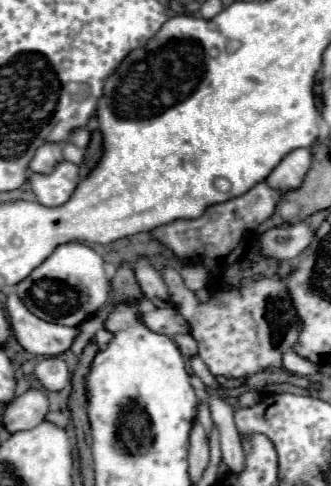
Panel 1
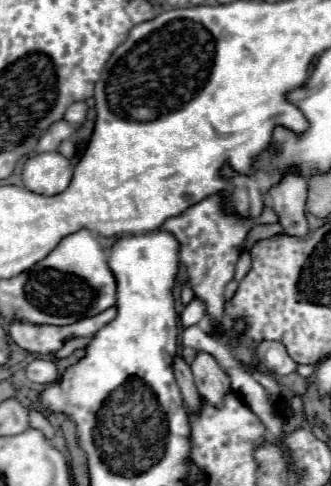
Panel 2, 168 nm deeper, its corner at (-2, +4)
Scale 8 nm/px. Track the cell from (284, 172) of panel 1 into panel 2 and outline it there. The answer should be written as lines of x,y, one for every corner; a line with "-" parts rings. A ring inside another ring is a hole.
287,172
283,182
269,192
271,208
277,214
283,232
295,238
305,238
309,234
309,224
305,216
307,202
307,178
299,172

